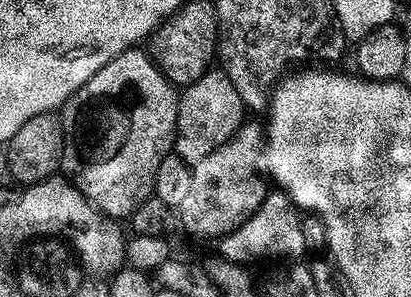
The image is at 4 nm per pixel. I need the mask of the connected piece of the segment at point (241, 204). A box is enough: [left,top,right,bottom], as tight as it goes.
[176,122,268,242]

